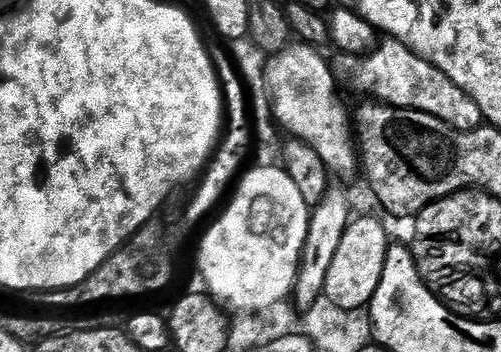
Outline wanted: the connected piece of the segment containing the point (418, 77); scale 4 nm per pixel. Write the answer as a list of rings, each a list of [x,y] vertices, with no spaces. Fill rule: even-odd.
[[[385,38],[379,44],[368,54],[361,54],[356,58],[349,54],[340,57],[342,74],[349,76],[350,82],[359,91],[366,92],[369,95],[366,97],[382,104],[390,104],[393,108],[414,108],[426,112],[439,117],[452,128],[468,131],[482,125],[483,117],[476,102],[451,78],[447,78],[447,74],[443,74],[432,61],[425,60],[408,45],[394,38]]]

